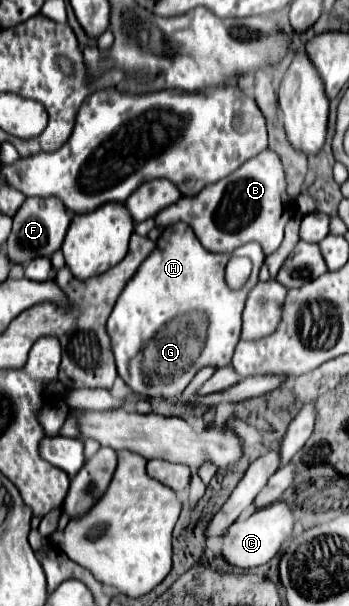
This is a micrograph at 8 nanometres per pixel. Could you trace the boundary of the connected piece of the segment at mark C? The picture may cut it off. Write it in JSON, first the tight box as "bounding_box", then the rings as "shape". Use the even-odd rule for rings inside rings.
{"bounding_box":[221,502,293,568],"shape":[[[277,502],[271,506],[265,506],[261,510],[255,510],[249,518],[237,520],[233,526],[229,526],[227,534],[223,536],[223,548],[221,556],[227,564],[235,568],[255,568],[261,564],[267,564],[281,548],[281,544],[291,536],[293,532],[293,512],[287,504]]]}

